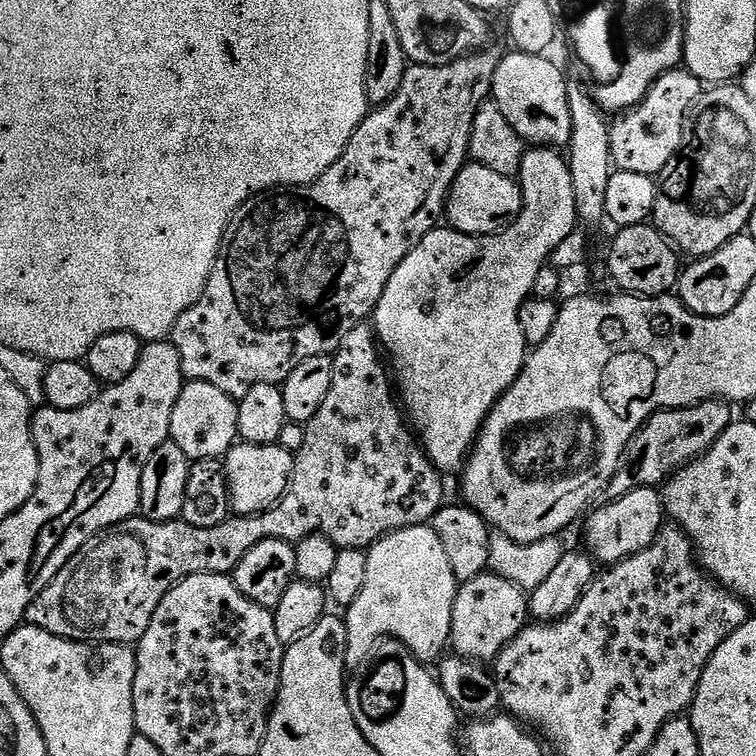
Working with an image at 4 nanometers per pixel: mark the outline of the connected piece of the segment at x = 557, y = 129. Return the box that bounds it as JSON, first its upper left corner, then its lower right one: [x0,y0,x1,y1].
[491,50,572,149]

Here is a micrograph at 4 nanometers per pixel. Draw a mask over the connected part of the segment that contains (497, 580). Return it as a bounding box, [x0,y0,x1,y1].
[450,574,529,662]

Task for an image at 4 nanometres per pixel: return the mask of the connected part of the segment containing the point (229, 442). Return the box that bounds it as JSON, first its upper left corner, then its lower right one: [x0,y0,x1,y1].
[170,380,239,462]

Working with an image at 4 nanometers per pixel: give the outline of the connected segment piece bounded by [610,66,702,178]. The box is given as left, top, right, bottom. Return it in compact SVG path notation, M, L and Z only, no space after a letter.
M677 66L671 72L664 72L653 82L652 88L644 95L642 102L635 108L623 113L620 120L610 128L610 150L612 163L619 171L646 174L653 178L659 177L664 169L672 163L680 145L684 143L684 121L688 119L695 103L702 95L702 82L694 74L683 67Z

